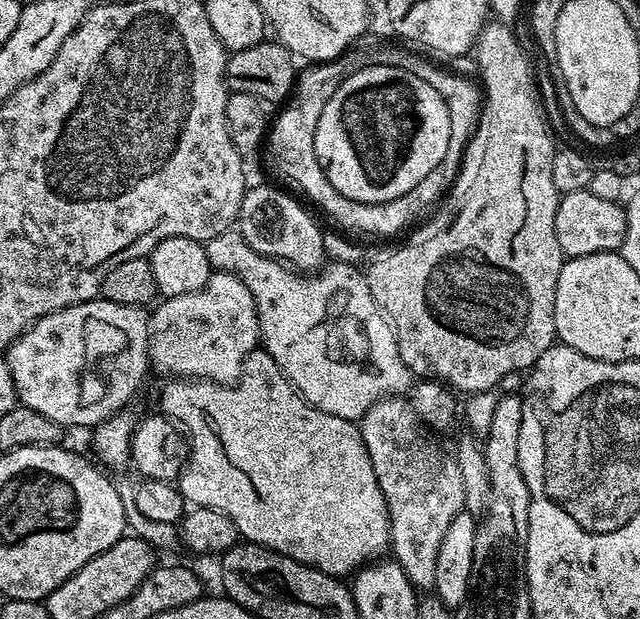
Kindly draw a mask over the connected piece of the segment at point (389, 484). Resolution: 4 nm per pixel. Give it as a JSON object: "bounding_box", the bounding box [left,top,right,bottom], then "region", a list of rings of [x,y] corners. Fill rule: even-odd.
{"bounding_box":[361,397,465,589],"region":[[[403,397],[377,400],[364,413],[361,430],[391,514],[390,550],[394,562],[401,565],[416,589],[434,588],[437,549],[441,549],[445,529],[453,525],[453,517],[464,510],[465,485],[461,485],[461,469],[457,469],[455,456],[439,448],[438,438]]]}

